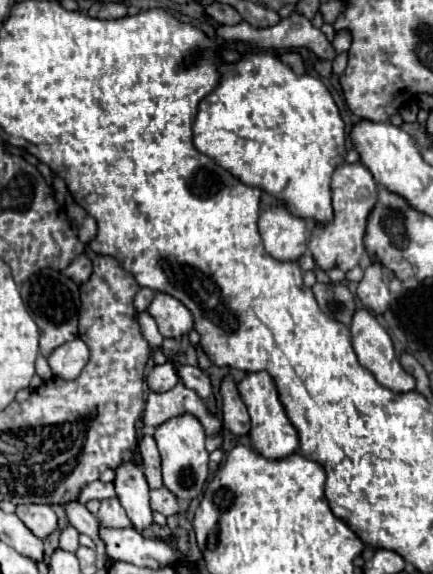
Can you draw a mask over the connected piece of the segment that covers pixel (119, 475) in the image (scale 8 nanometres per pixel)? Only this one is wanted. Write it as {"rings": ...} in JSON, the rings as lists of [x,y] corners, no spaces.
{"rings":[[[127,460],[115,468],[115,492],[125,508],[133,528],[145,530],[153,524],[151,506],[149,506],[149,484],[145,480],[143,470],[133,462]]]}

